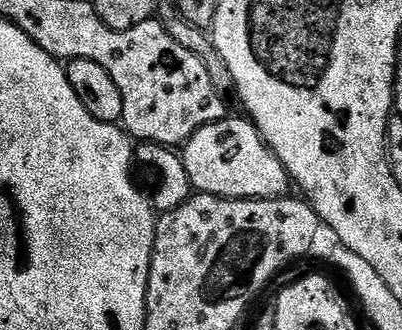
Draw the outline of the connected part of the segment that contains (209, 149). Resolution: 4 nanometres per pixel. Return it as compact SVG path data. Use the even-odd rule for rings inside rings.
M227 116L201 126L181 147L180 155L188 180L200 194L217 198L280 198L292 183L285 168L266 146L249 117Z

